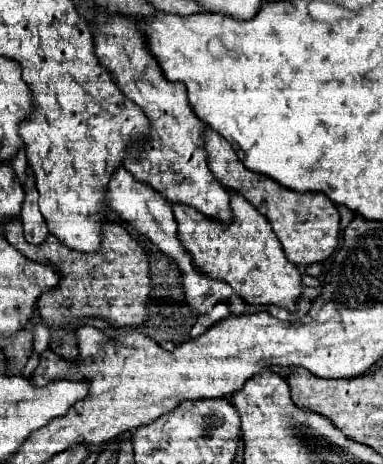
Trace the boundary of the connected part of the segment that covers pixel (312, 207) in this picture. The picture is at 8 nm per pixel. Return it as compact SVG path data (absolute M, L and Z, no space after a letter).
M210 127L204 131L206 151L208 151L208 165L214 173L214 177L230 191L238 191L248 199L272 225L276 237L282 243L282 249L286 257L296 265L312 265L326 261L332 251L338 245L340 235L340 213L338 207L322 193L296 193L290 189L284 189L280 183L266 175L258 175L248 171L242 161L238 159L232 145L218 133L214 133Z

